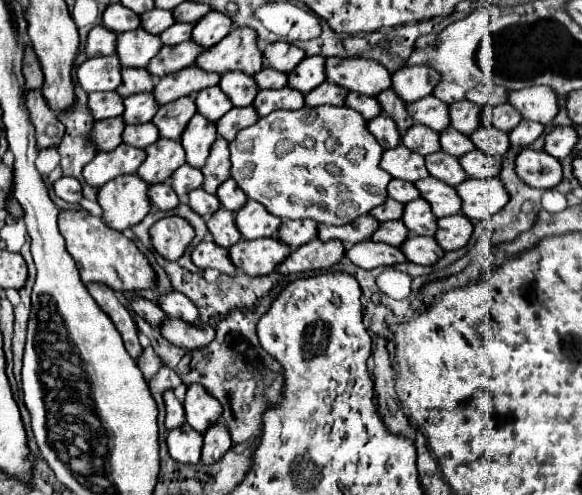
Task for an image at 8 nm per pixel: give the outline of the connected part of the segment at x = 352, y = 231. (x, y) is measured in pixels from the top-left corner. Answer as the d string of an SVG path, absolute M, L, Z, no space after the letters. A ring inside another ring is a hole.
M369 214L355 218L355 222L347 226L317 226L317 238L327 242L327 240L341 240L345 248L351 248L353 244L359 244L363 240L369 240L371 234L377 230L375 218Z

